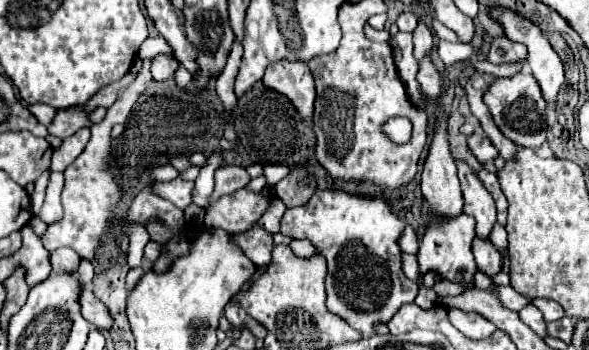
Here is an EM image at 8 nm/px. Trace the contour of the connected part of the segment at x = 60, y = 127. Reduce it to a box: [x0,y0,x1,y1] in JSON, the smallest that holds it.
[49,109,87,137]

